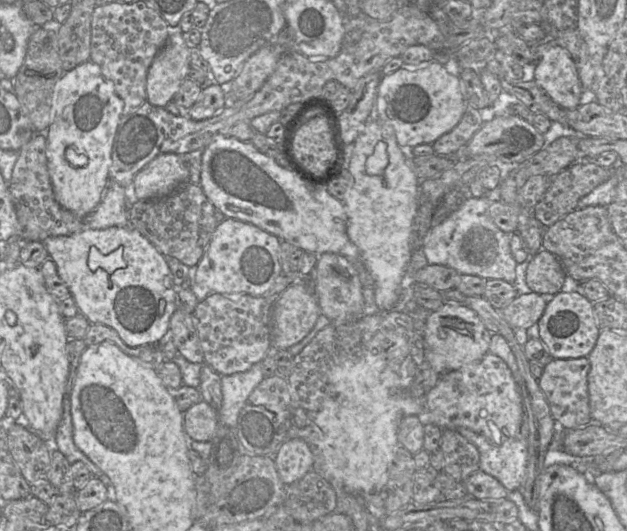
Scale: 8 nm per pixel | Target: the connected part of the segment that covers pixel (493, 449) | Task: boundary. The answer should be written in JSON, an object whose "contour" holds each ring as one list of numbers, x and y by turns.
{"contour":[[525,414,518,436,507,440,502,445,492,444,484,436,479,435,468,428,462,427,457,429,457,431,477,447,480,454,480,469,482,471,495,477,508,491,520,489,526,477,528,462,529,429]]}

